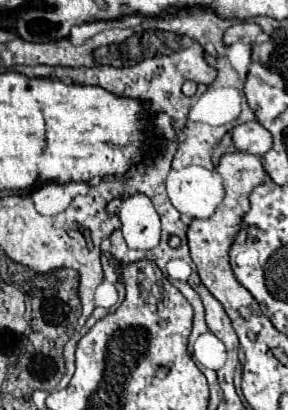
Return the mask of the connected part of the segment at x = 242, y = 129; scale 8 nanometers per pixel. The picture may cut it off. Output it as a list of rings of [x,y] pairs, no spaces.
[[[248,121],[232,127],[232,141],[238,151],[246,151],[262,157],[268,149],[272,149],[272,133],[264,129],[258,121]]]

